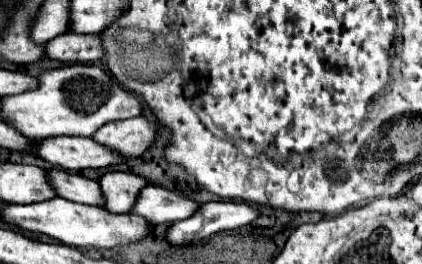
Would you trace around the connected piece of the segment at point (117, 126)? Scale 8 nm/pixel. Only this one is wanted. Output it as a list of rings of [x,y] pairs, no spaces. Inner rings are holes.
[[[138,116],[138,118],[130,118],[130,120],[108,122],[92,138],[104,146],[112,146],[116,152],[120,152],[124,156],[138,158],[150,146],[156,144],[158,126],[148,122],[146,118]]]

